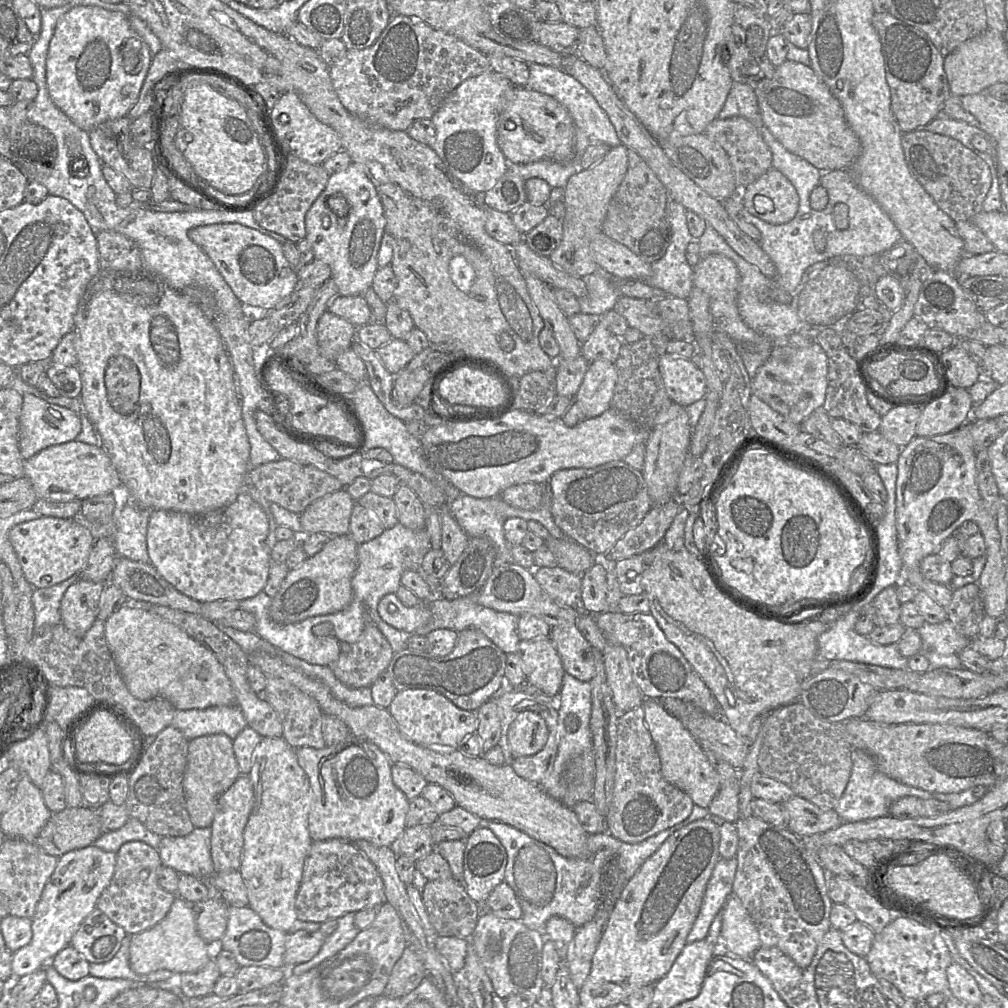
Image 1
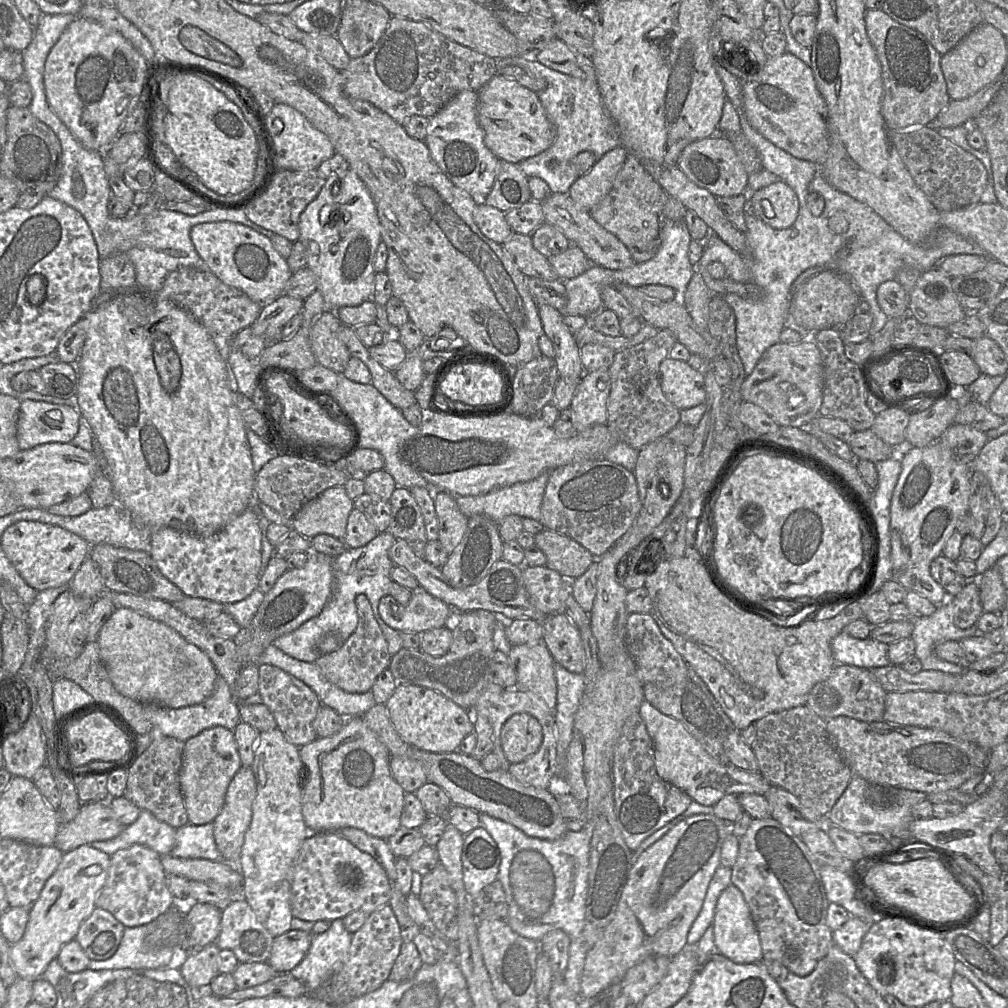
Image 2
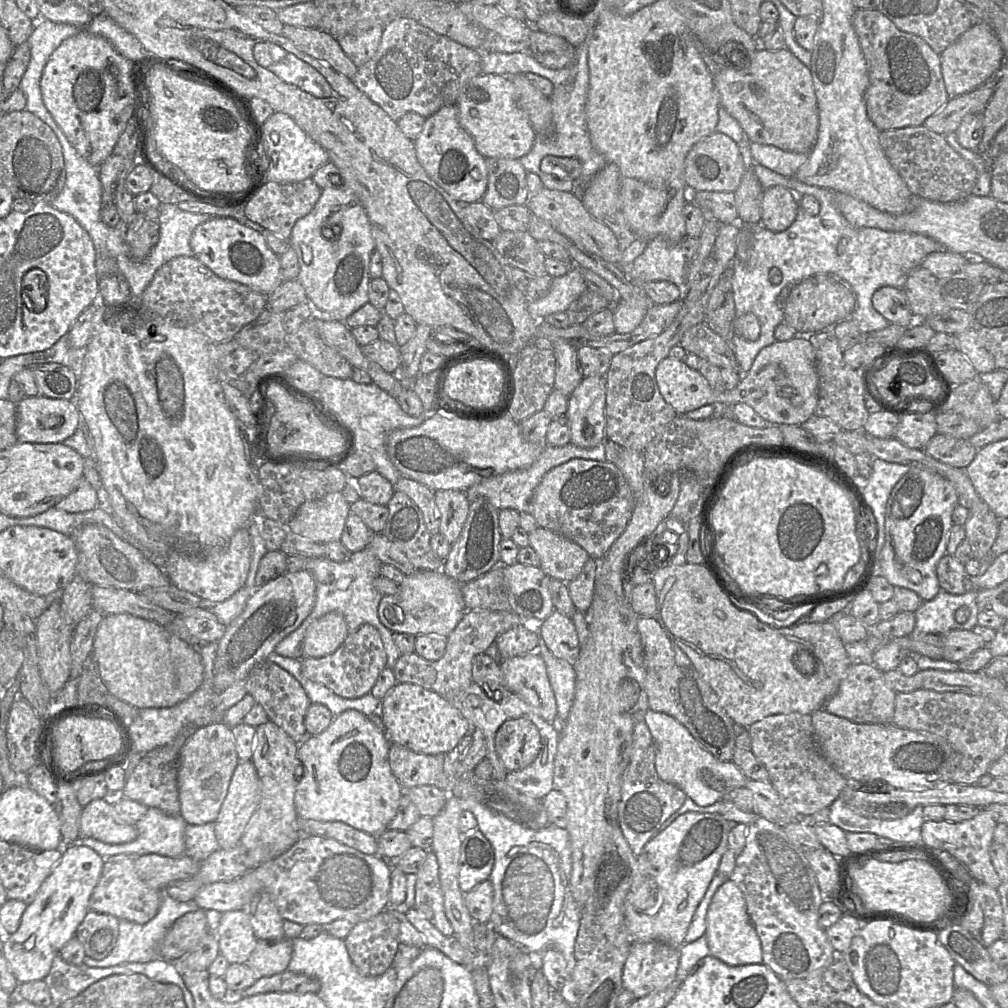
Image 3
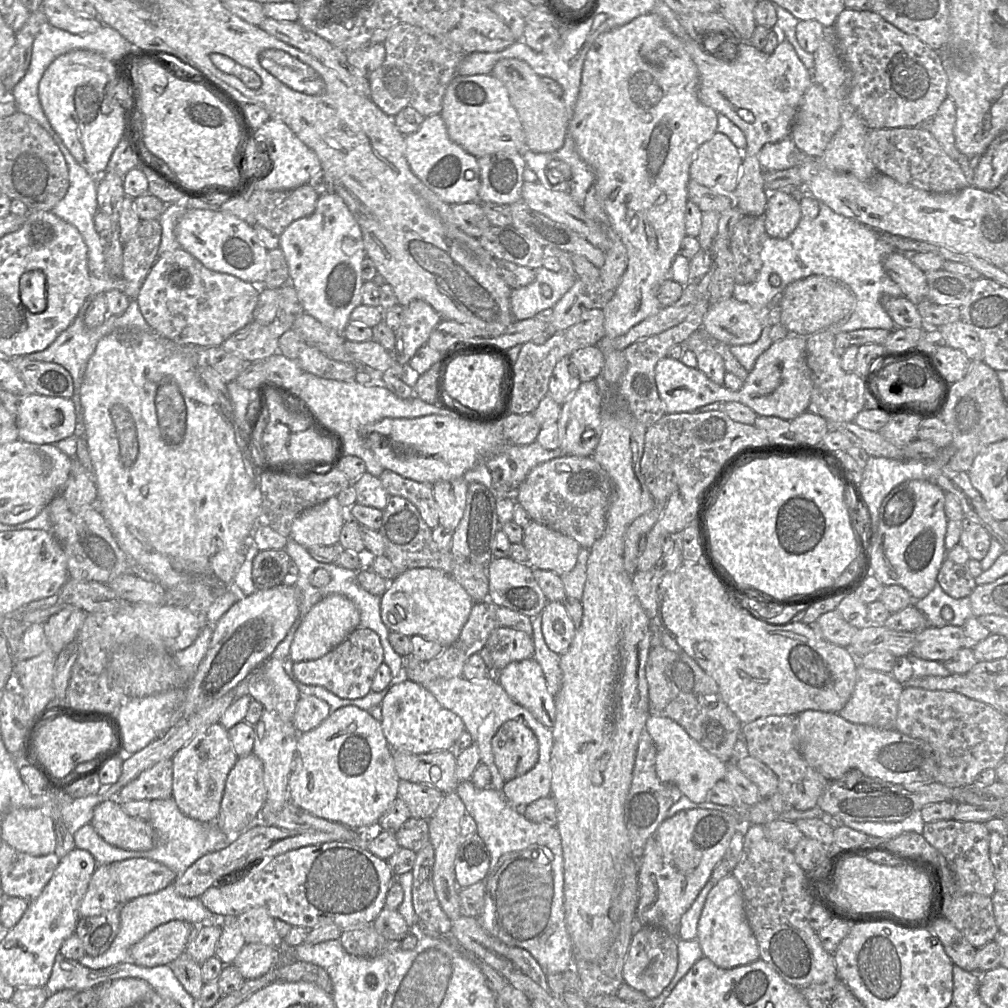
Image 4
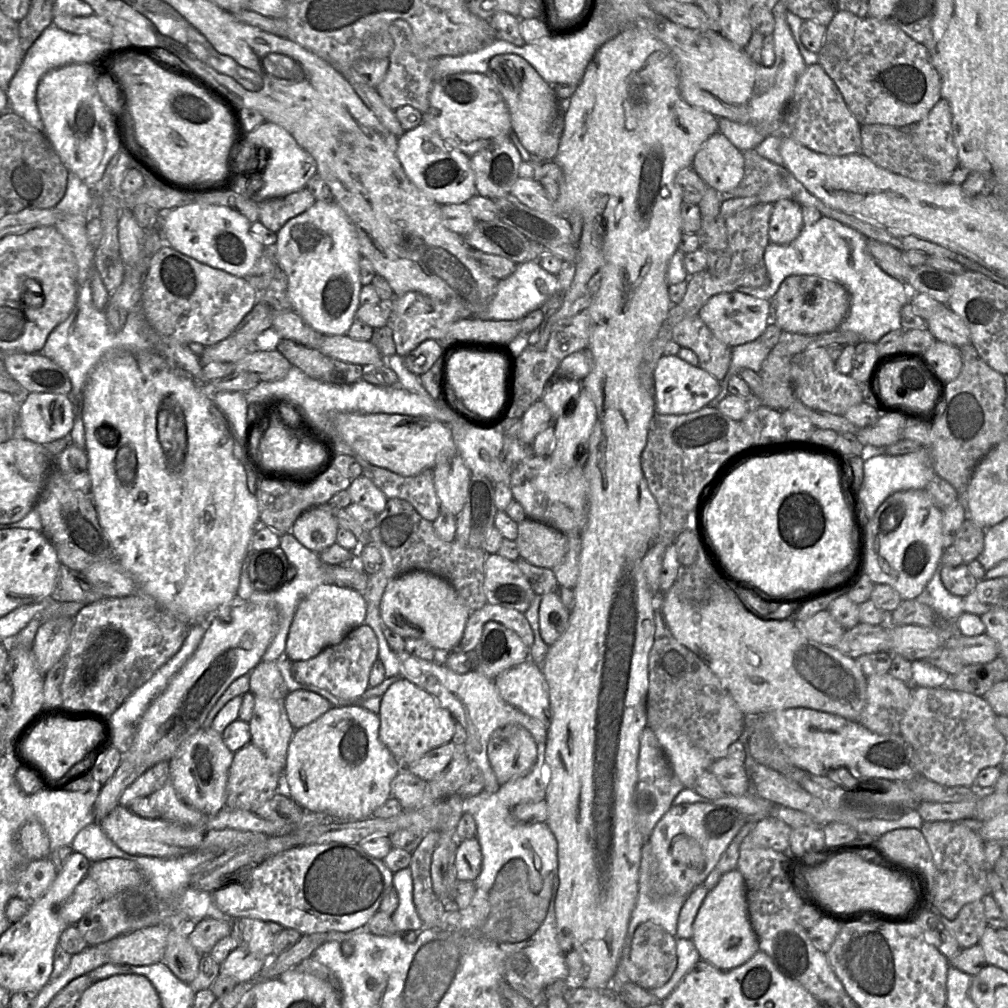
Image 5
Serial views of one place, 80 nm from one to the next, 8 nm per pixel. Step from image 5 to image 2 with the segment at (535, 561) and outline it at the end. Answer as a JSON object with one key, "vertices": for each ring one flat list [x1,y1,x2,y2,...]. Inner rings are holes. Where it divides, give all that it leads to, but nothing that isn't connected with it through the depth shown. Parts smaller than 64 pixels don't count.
{"vertices":[[547,528,534,535,535,545,547,559,546,566,568,580,585,573,596,558,575,540]]}

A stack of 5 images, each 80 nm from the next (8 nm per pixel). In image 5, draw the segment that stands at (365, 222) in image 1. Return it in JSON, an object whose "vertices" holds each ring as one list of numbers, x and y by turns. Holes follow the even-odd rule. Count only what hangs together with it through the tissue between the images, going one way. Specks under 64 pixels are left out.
{"vertices":[[316,201,304,213,291,218,277,232,277,260,288,279,287,293,292,309,323,335,346,335,360,306,359,261,362,258,358,237,344,210,334,201]]}

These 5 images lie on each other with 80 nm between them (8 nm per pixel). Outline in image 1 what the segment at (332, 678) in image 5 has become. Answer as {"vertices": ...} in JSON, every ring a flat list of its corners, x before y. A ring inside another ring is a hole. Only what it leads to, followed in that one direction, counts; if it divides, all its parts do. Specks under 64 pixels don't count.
{"vertices":[[366,617,358,640,328,666,343,685,349,688,371,688,378,676,386,671,393,654,385,636]]}

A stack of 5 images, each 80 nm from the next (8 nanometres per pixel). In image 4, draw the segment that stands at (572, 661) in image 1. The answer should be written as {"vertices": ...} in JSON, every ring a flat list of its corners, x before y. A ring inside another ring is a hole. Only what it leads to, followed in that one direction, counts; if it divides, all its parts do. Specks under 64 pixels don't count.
{"vertices":[[549,601,541,612,542,634,548,648,558,655,570,647,576,632,563,602]]}

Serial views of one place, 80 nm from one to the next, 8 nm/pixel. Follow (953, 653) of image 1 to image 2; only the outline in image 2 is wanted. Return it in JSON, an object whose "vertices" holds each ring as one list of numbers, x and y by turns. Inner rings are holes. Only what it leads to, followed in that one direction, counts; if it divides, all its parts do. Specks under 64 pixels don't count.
{"vertices":[[950,596,937,605,933,614,915,618,913,625,910,637,915,644,914,656,920,660,923,670,939,670,950,674,961,674,965,669,958,664,938,658,934,653,935,646,945,641,959,642,966,637,983,634,979,633,976,625,967,629,960,629,954,625]]}

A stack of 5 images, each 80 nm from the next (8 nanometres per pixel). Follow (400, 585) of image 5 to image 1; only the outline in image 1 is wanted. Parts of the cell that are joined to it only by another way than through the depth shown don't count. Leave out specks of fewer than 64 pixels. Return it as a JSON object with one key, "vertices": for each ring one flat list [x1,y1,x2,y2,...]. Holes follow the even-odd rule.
{"vertices":[[395,593,384,595,378,602,377,611,383,621,405,634,412,634,431,617,426,603,407,607]]}

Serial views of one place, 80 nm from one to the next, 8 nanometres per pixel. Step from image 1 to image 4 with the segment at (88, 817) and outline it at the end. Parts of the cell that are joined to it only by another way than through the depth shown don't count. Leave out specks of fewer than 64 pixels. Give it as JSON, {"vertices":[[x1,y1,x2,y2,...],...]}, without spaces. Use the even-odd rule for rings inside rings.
{"vertices":[[107,797,95,807,90,824,115,847,147,851,154,846,154,831,149,822,129,816,116,797]]}

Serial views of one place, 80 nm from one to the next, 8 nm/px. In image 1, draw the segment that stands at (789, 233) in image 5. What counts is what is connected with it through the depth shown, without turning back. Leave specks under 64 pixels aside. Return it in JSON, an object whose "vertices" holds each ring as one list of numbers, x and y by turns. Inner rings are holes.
{"vertices":[[771,168,740,194,744,208,754,217,773,225,794,219,799,208,799,196,790,181]]}

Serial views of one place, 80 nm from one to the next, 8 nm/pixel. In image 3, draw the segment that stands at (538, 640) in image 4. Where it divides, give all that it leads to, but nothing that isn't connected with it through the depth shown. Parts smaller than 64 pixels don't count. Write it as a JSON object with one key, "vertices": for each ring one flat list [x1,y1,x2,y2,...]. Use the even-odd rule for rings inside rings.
{"vertices":[[536,618,523,619,527,628,535,629,539,634,539,644,536,652,542,657,550,685,552,687,557,708,556,724,561,725,568,717,575,696,576,673,573,665,555,657,547,648,540,635,540,620]]}

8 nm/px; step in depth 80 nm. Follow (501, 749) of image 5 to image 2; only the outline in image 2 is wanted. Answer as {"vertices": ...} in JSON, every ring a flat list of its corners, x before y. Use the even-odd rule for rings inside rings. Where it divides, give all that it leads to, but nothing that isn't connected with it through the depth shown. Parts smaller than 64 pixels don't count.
{"vertices":[[526,713,512,715,500,733,502,750,510,764,520,763,538,752,543,742,539,721]]}

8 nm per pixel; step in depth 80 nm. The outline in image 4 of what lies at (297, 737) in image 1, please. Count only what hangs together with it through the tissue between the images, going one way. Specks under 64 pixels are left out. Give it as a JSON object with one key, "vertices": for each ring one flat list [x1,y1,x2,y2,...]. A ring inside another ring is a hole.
{"vertices":[[269,658,256,667,247,683,247,694,267,711,292,722,301,696,296,684,286,674,282,659]]}

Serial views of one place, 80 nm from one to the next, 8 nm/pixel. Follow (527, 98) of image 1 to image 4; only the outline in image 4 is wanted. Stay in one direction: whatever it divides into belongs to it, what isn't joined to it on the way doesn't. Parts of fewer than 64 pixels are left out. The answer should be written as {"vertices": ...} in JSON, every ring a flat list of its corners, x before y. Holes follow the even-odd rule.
{"vertices":[[491,74,456,75,450,82,440,112,452,141,476,158,503,150,526,149,525,134,505,85]]}

